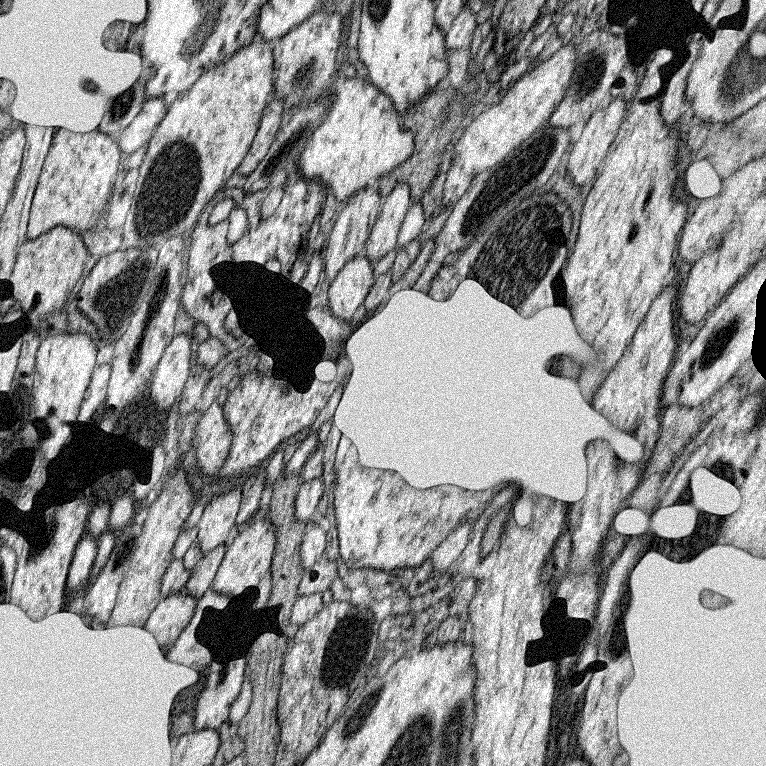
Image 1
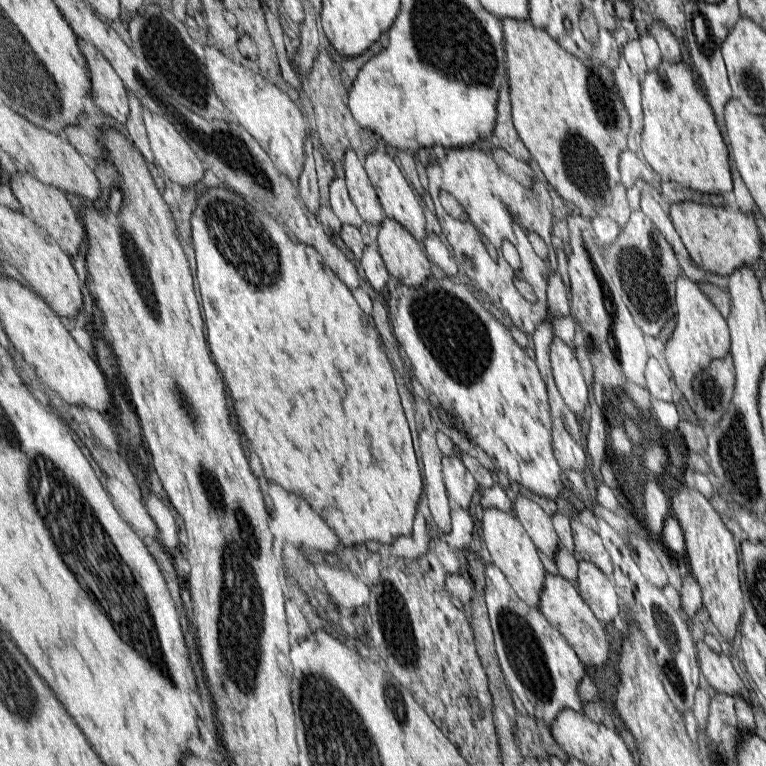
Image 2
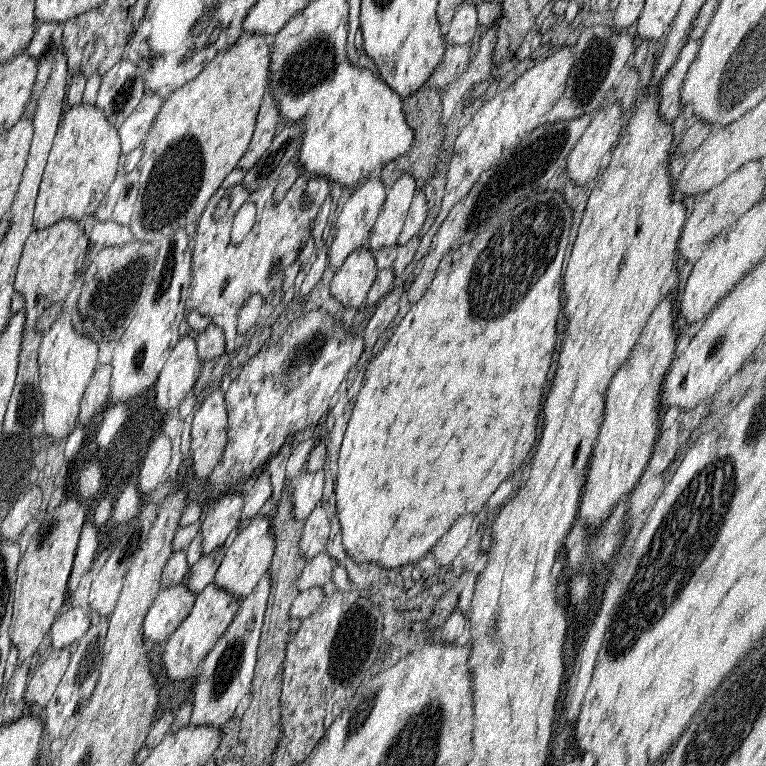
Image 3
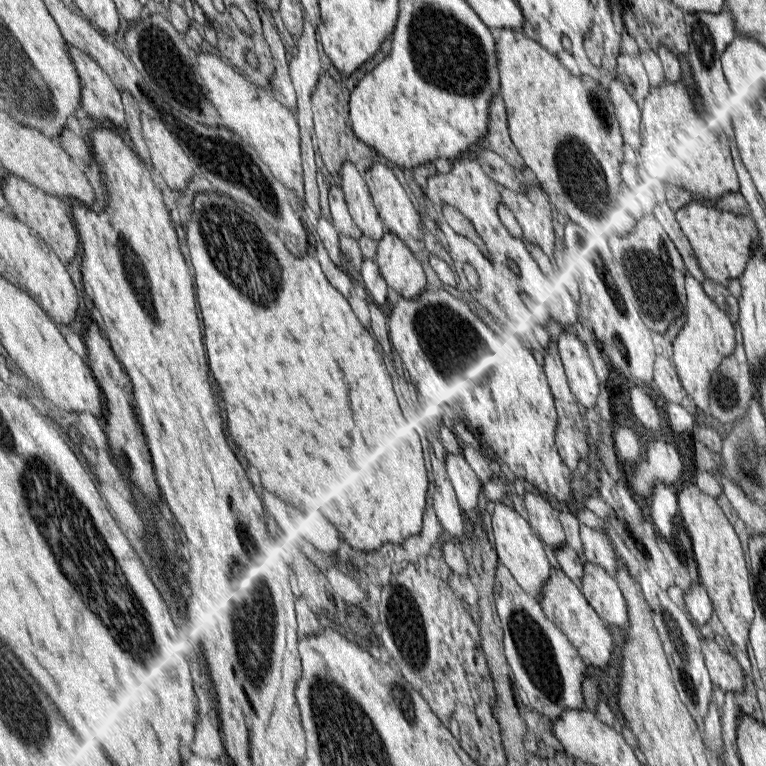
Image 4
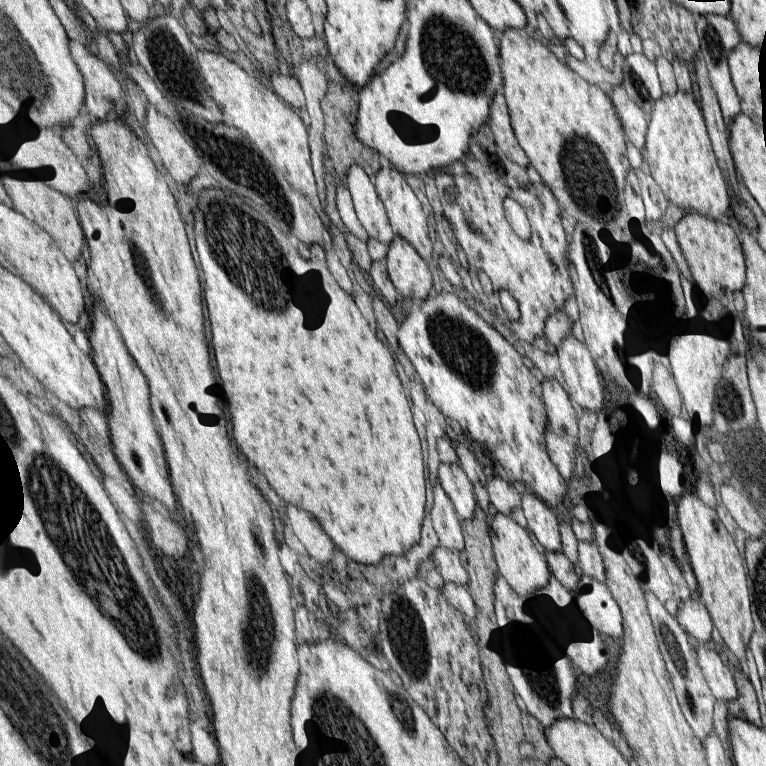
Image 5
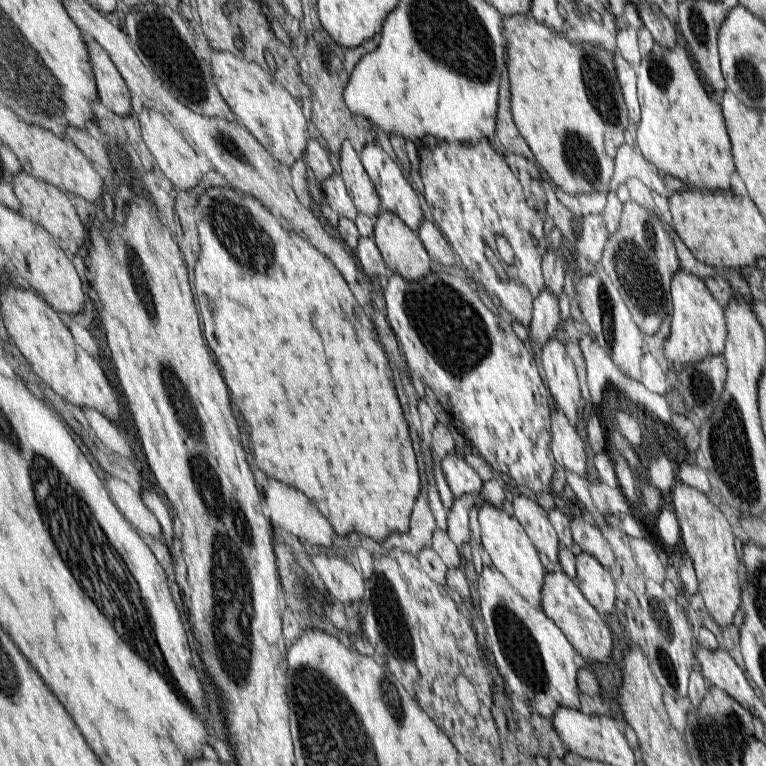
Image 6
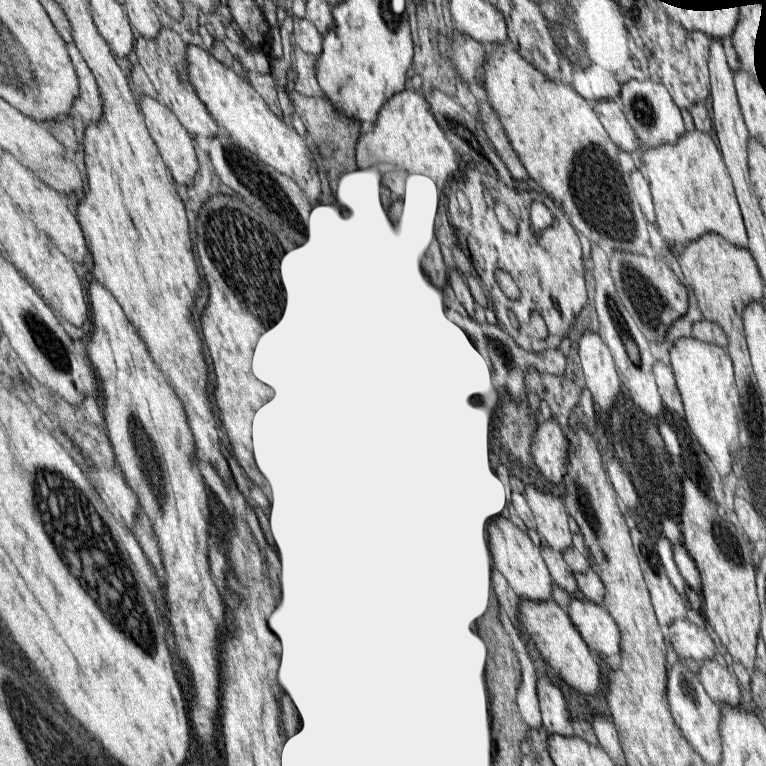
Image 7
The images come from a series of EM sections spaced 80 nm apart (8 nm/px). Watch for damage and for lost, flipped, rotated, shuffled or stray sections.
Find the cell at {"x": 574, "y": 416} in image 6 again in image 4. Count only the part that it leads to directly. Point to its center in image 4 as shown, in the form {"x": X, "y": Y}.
{"x": 582, "y": 377}

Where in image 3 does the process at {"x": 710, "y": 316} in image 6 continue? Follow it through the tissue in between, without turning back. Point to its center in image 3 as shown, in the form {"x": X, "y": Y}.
{"x": 68, "y": 360}

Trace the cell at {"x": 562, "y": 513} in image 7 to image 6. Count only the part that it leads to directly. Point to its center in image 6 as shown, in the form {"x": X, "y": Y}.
{"x": 537, "y": 521}

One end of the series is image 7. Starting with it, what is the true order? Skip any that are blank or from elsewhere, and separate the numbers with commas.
7, 1, 3, 5, 4, 2, 6

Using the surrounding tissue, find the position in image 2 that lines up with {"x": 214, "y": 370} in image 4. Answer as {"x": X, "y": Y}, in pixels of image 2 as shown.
{"x": 219, "y": 365}

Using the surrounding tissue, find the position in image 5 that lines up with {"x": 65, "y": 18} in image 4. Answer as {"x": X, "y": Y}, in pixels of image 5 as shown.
{"x": 70, "y": 13}

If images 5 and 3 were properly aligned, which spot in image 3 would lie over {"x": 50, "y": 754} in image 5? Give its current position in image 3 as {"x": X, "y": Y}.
{"x": 715, "y": 754}

